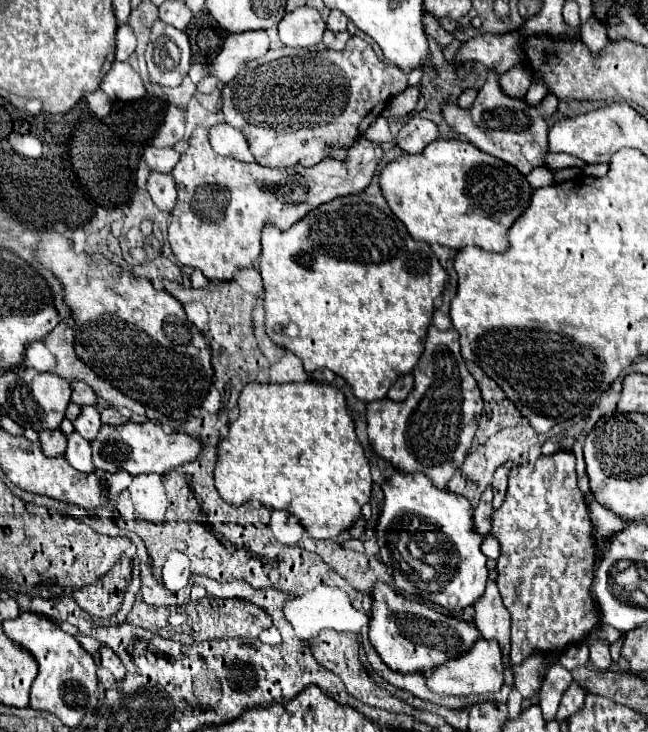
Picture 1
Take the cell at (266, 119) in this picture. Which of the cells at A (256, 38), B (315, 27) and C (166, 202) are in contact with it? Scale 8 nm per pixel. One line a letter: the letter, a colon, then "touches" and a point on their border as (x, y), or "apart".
A: touches (243, 66)
B: touches (303, 46)
C: apart

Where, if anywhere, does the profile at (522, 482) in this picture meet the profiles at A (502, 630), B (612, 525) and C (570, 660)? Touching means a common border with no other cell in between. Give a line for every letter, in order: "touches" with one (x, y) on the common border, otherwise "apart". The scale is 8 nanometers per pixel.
A: touches (509, 615)
B: touches (590, 519)
C: touches (569, 644)

